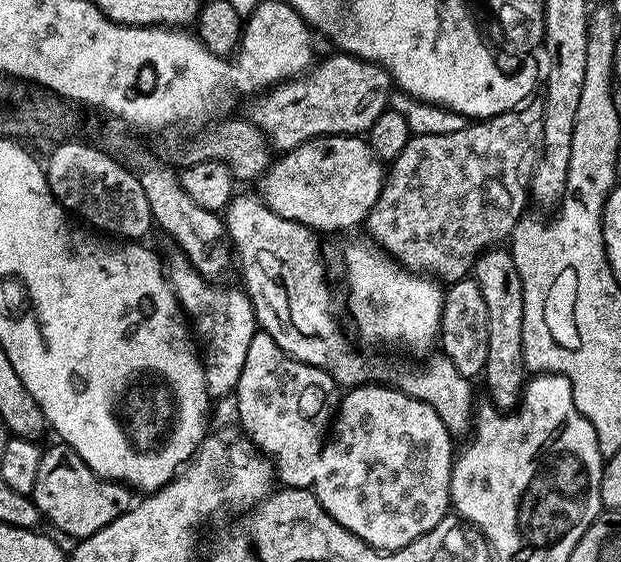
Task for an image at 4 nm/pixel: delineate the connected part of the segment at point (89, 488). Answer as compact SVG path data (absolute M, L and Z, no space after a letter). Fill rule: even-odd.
M55 442L51 449L42 453L30 493L42 519L60 528L65 535L72 536L75 542L97 534L97 530L109 526L118 516L128 512L133 507L131 495L133 492L128 485L96 476L95 471L62 442Z

